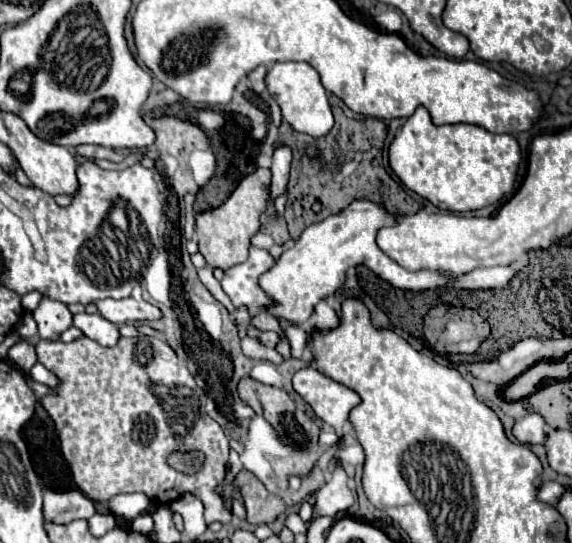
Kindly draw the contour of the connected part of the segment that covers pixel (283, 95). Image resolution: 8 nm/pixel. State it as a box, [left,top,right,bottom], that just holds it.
[265,61,333,137]

